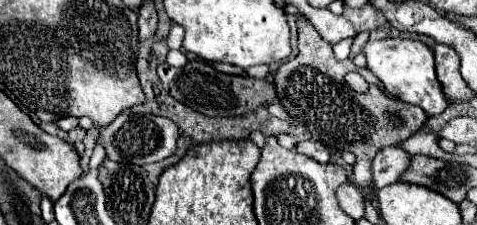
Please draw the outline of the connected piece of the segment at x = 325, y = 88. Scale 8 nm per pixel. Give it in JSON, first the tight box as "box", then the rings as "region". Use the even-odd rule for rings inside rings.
{"box":[274,19,428,199],"region":[[[298,19],[298,55],[278,67],[274,73],[274,87],[276,95],[286,109],[286,113],[302,121],[304,127],[320,137],[322,143],[338,149],[338,151],[350,151],[356,155],[354,163],[354,183],[364,191],[366,199],[372,199],[370,195],[374,193],[374,183],[372,183],[372,159],[374,155],[386,147],[386,145],[400,145],[404,139],[414,135],[428,119],[428,115],[416,107],[408,105],[396,97],[390,97],[382,87],[378,77],[368,69],[360,69],[360,75],[370,83],[368,93],[354,93],[346,87],[344,75],[346,75],[346,65],[350,61],[336,61],[332,53],[332,45],[326,43],[318,31],[312,27],[310,21]],[[388,113],[396,113],[404,119],[402,127],[394,127],[392,123],[386,123]]]}

